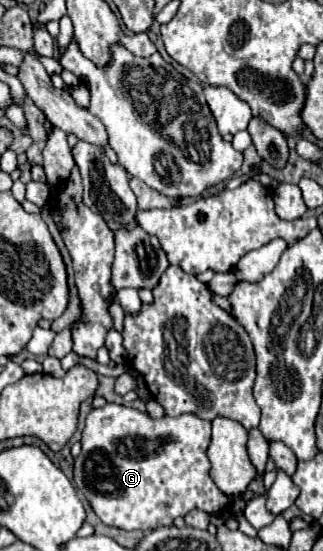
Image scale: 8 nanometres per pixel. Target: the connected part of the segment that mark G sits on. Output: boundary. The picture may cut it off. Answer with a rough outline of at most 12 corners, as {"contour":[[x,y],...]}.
{"contour":[[92,409],[74,483],[112,527],[228,509],[210,421]]}

